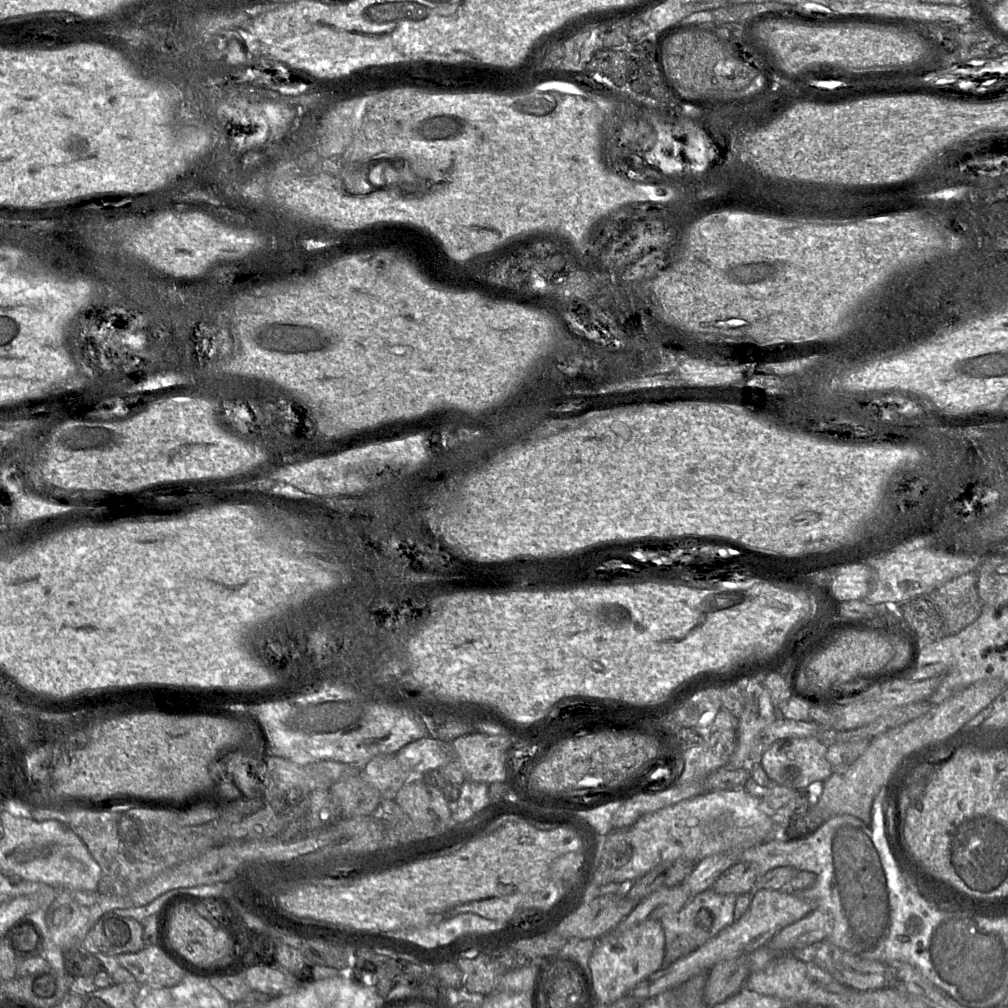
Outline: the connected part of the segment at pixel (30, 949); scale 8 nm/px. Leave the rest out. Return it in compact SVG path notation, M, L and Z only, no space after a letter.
M21 919L3 937L18 958L38 956L43 949L43 935L31 920Z

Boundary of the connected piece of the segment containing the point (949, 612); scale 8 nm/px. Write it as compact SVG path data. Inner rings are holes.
M976 572L955 577L933 590L929 597L943 616L944 635L953 635L974 622L982 610Z

